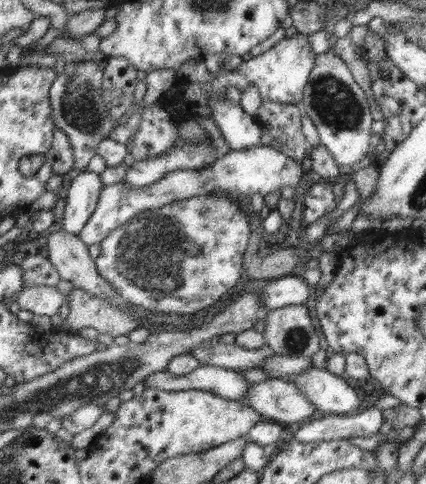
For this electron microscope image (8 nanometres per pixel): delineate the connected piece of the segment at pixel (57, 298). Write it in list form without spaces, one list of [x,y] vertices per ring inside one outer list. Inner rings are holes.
[[[34,286],[34,288],[23,288],[19,291],[16,301],[21,310],[50,317],[60,310],[65,303],[65,298],[56,287]]]

